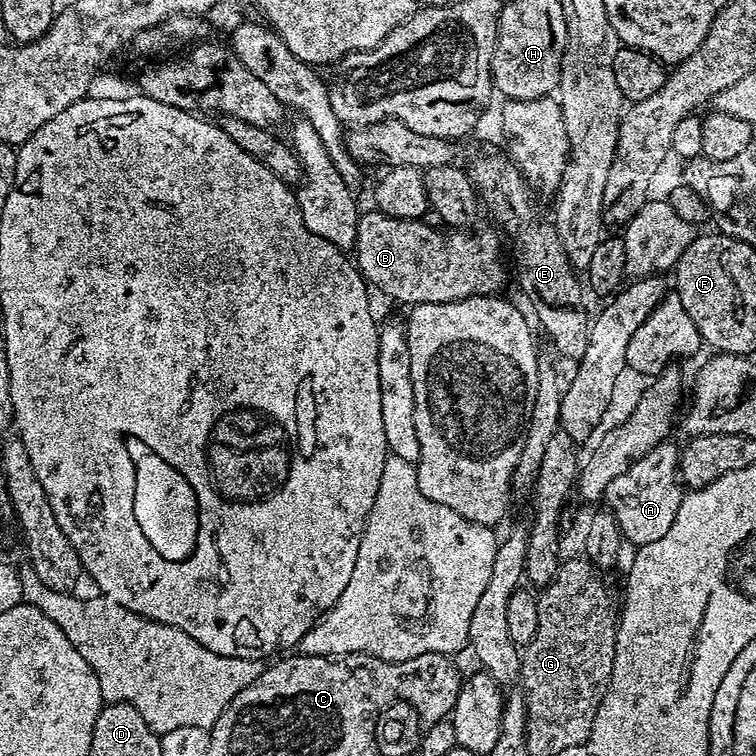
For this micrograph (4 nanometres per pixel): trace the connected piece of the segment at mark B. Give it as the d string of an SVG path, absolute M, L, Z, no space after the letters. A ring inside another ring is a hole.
M365 211L358 222L358 234L356 235L356 247L354 249L354 263L360 269L360 275L373 289L385 292L392 300L397 300L400 304L411 306L413 304L437 304L438 302L454 302L467 296L491 296L501 291L504 284L504 264L496 260L500 256L500 240L492 232L472 232L476 230L441 230L439 227L425 226L400 226L397 232L380 232L380 220L382 216L379 211Z

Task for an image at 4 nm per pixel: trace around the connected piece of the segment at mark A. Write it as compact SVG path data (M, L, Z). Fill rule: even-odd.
M661 442L646 455L639 456L625 472L614 478L614 482L610 482L610 486L606 486L603 503L608 503L605 504L607 511L614 514L621 537L627 543L629 540L632 546L655 542L670 530L670 526L674 526L685 493L680 471L681 455L681 449L675 448L672 442Z

